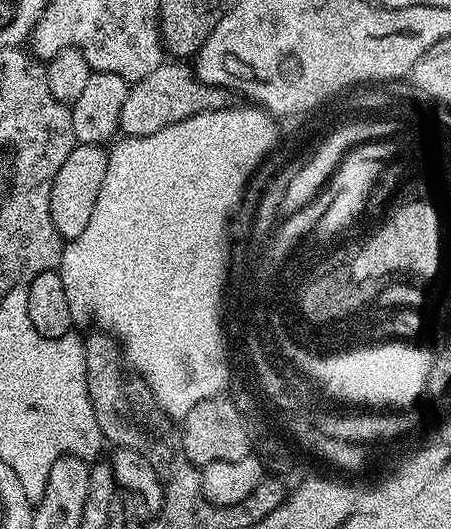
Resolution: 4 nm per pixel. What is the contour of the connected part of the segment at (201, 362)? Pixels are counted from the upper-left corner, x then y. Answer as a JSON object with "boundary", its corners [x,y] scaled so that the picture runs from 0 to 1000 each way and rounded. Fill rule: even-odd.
{"boundary":[[[499,200],[488,202],[481,210],[443,210],[441,216],[421,217],[419,223],[404,225],[399,233],[375,236],[337,255],[295,255],[266,261],[244,280],[237,295],[233,342],[224,342],[224,365],[215,365],[215,388],[206,388],[197,427],[191,429],[188,440],[180,440],[180,448],[155,454],[142,465],[140,490],[126,507],[131,522],[137,524],[142,535],[153,539],[155,548],[164,556],[169,550],[184,563],[186,577],[215,601],[228,603],[231,614],[237,616],[231,620],[253,628],[268,643],[271,654],[284,665],[290,662],[299,669],[302,690],[297,688],[297,692],[324,718],[339,750],[357,766],[361,779],[390,796],[404,794],[410,784],[421,784],[426,773],[439,767],[446,758],[472,754],[475,739],[494,726],[494,671],[483,629],[490,622],[479,612],[488,541],[488,527],[481,524],[481,399],[499,399],[510,389],[517,289],[534,289],[539,263],[581,263],[588,255],[588,244],[583,244],[585,212],[550,204],[517,206],[517,202]]]}

